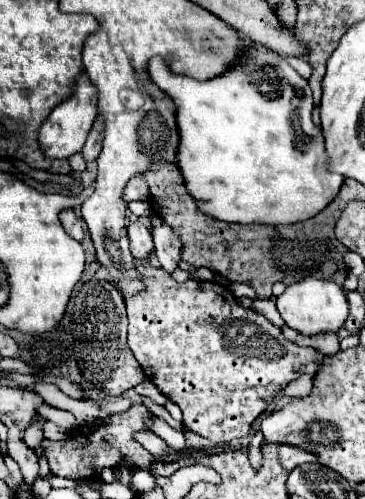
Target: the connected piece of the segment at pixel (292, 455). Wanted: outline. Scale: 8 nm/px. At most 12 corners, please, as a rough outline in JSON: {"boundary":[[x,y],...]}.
{"boundary":[[281,445],[279,461],[287,471],[315,463],[317,457],[299,447]]}

